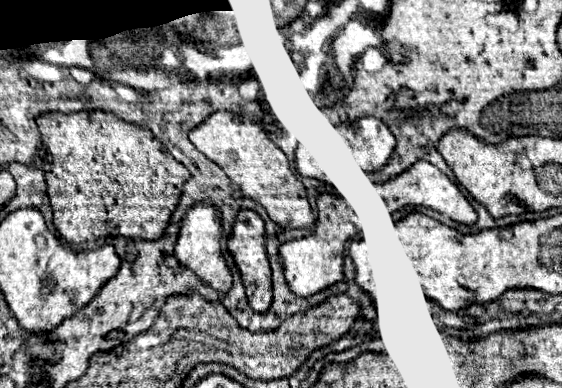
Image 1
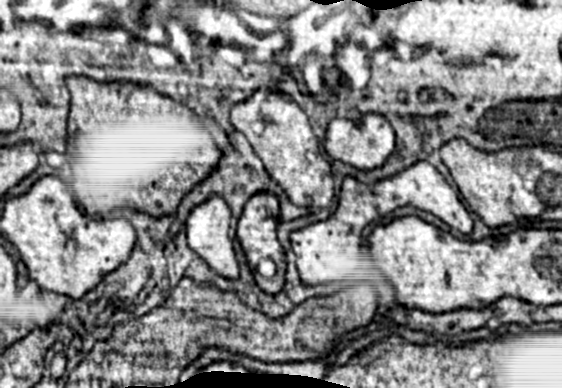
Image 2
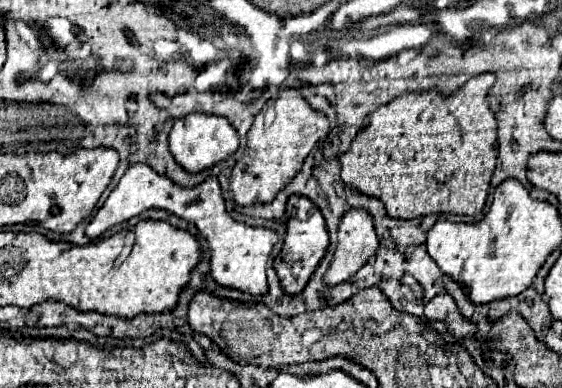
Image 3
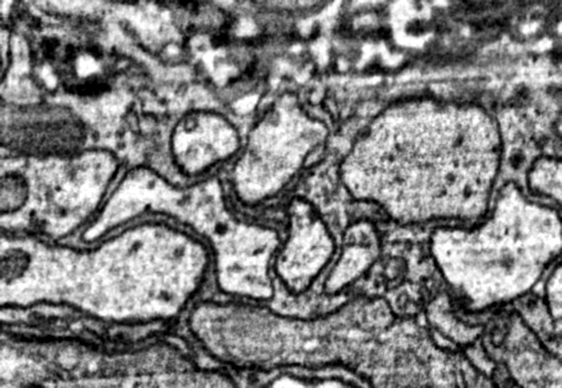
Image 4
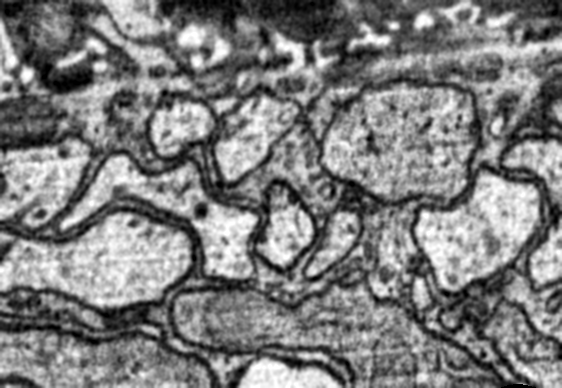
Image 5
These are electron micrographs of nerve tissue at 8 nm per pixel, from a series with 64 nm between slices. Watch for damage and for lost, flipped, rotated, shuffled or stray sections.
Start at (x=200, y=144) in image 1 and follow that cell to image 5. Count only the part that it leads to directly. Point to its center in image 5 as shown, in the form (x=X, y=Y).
(x=262, y=119)

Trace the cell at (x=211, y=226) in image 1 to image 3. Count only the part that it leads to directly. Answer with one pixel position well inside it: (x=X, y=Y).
(x=358, y=242)

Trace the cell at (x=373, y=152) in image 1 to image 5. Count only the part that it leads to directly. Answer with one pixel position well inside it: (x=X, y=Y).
(x=179, y=122)

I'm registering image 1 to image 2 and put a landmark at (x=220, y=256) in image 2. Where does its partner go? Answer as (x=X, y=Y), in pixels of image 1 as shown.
(x=209, y=278)

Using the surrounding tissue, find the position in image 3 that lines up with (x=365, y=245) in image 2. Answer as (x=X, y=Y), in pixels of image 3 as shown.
(x=196, y=245)

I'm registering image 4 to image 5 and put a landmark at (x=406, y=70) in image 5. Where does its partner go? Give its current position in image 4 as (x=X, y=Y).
(x=432, y=95)

